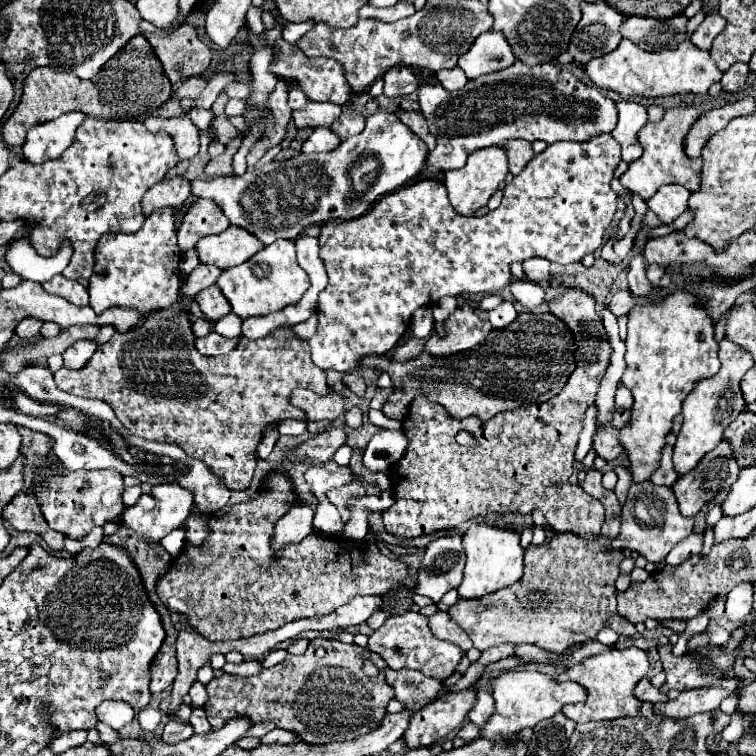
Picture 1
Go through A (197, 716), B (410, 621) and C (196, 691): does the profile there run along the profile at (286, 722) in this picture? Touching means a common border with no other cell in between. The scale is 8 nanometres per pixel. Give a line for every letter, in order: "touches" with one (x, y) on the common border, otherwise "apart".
A: touches (207, 717)
B: touches (378, 655)
C: touches (206, 696)

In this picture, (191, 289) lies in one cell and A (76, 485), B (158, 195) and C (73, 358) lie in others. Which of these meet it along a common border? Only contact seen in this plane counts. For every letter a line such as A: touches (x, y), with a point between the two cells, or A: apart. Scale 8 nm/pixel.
A: apart
B: apart
C: apart

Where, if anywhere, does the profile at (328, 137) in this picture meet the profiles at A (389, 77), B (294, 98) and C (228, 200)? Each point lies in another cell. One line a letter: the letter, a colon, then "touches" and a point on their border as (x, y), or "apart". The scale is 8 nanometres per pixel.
A: apart
B: apart
C: touches (322, 151)

